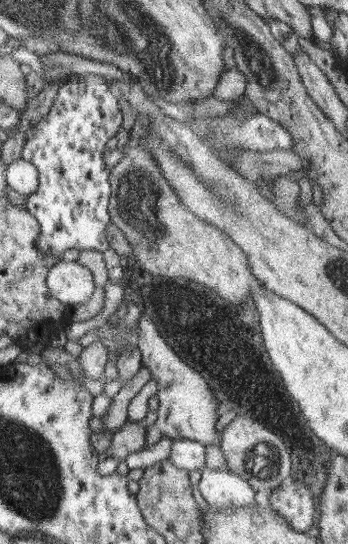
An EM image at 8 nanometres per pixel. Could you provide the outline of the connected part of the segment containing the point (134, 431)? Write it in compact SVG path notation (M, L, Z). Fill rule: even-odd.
M126 421L122 427L114 432L111 445L107 448L107 457L119 463L126 462L126 458L143 449L147 441L147 429L140 422Z

